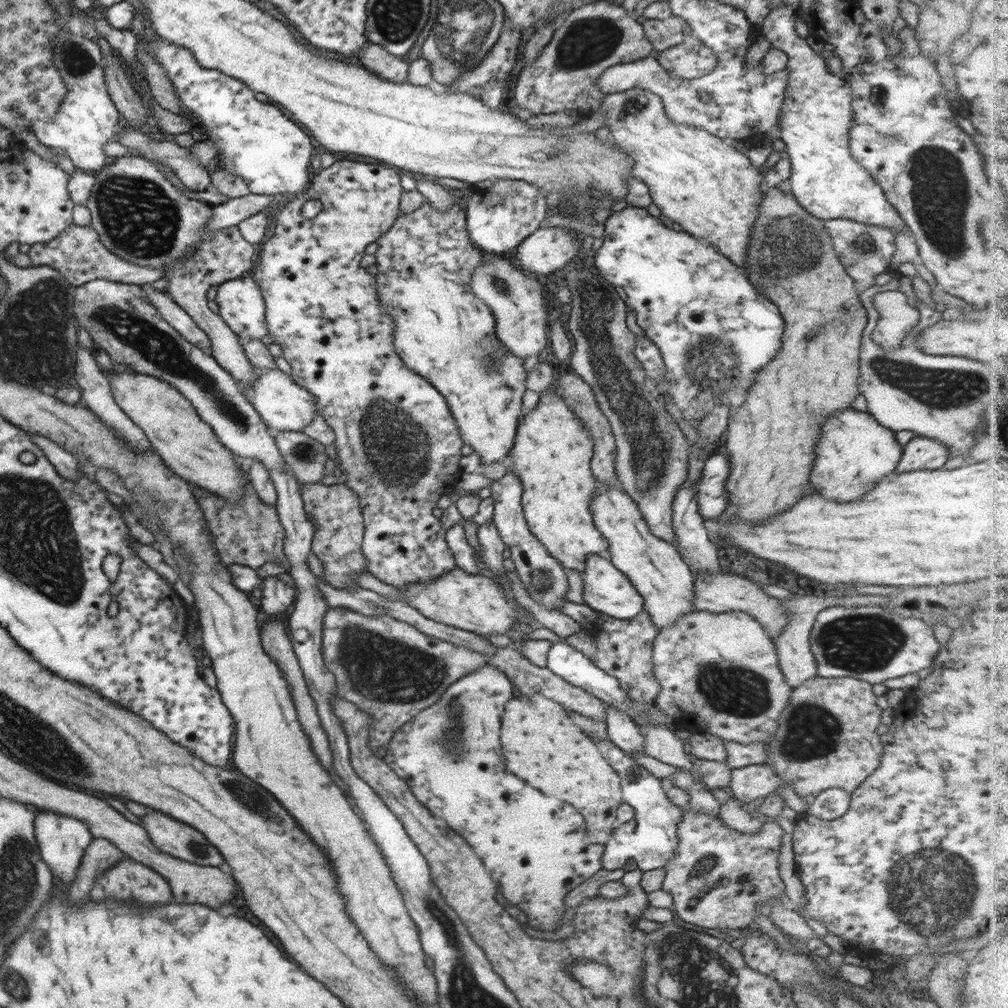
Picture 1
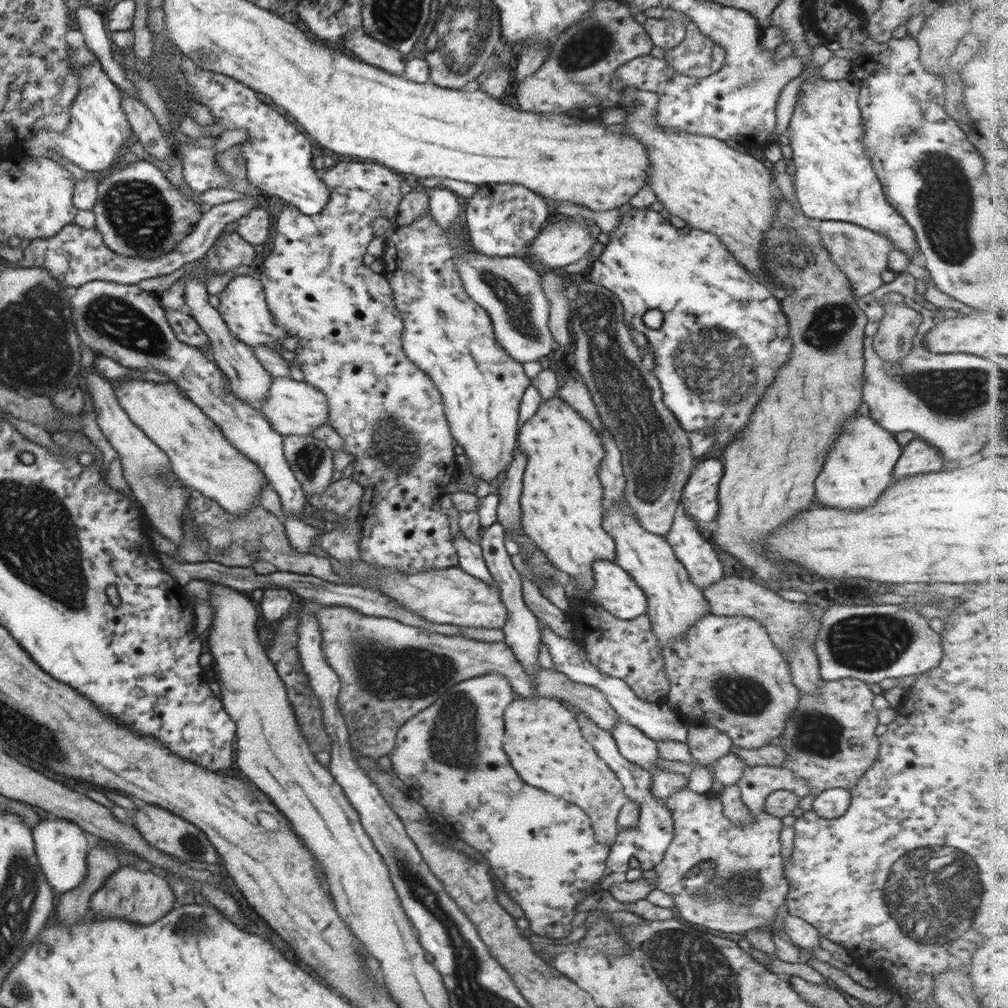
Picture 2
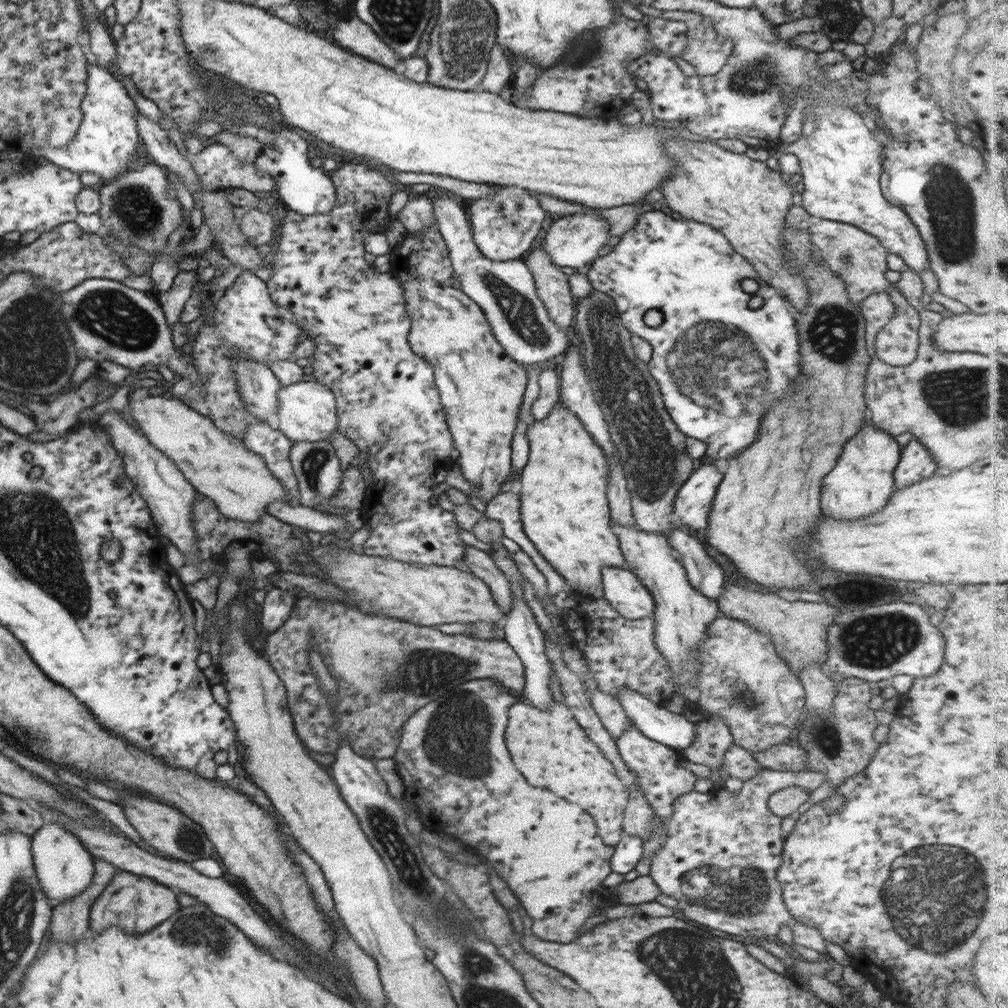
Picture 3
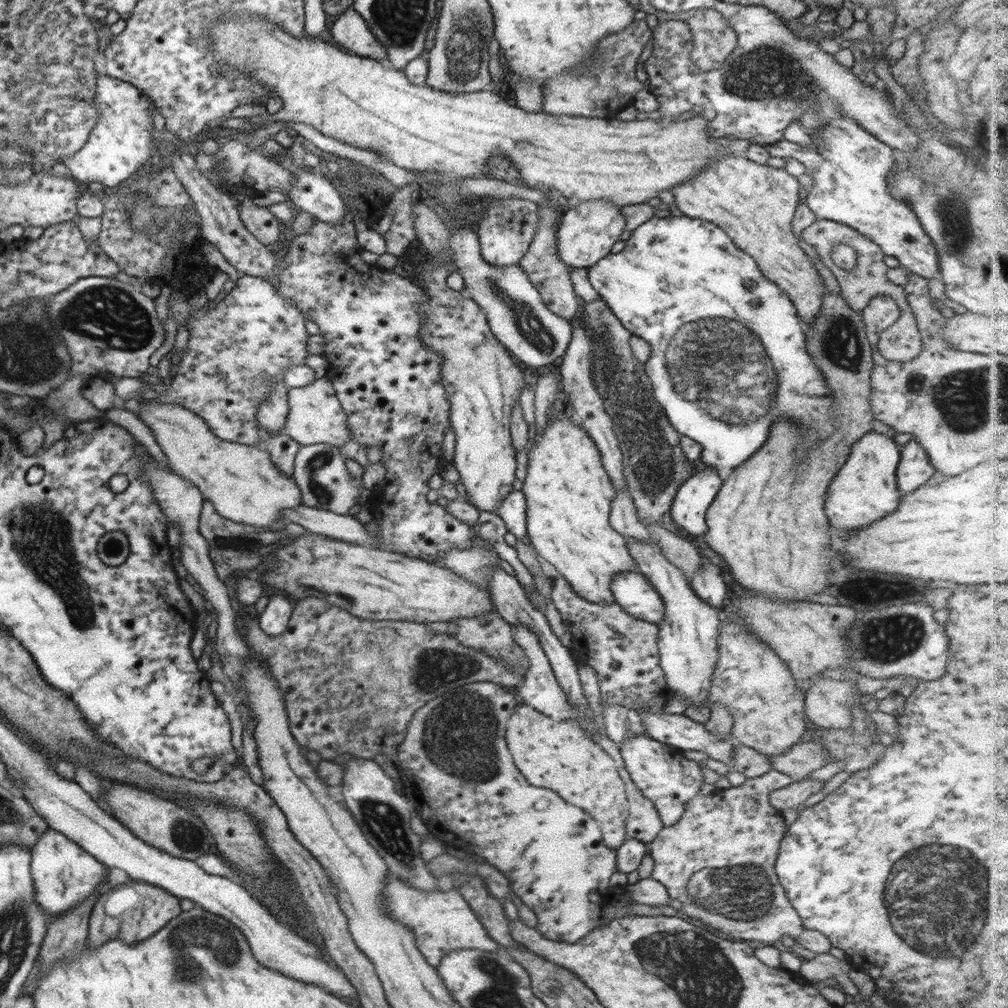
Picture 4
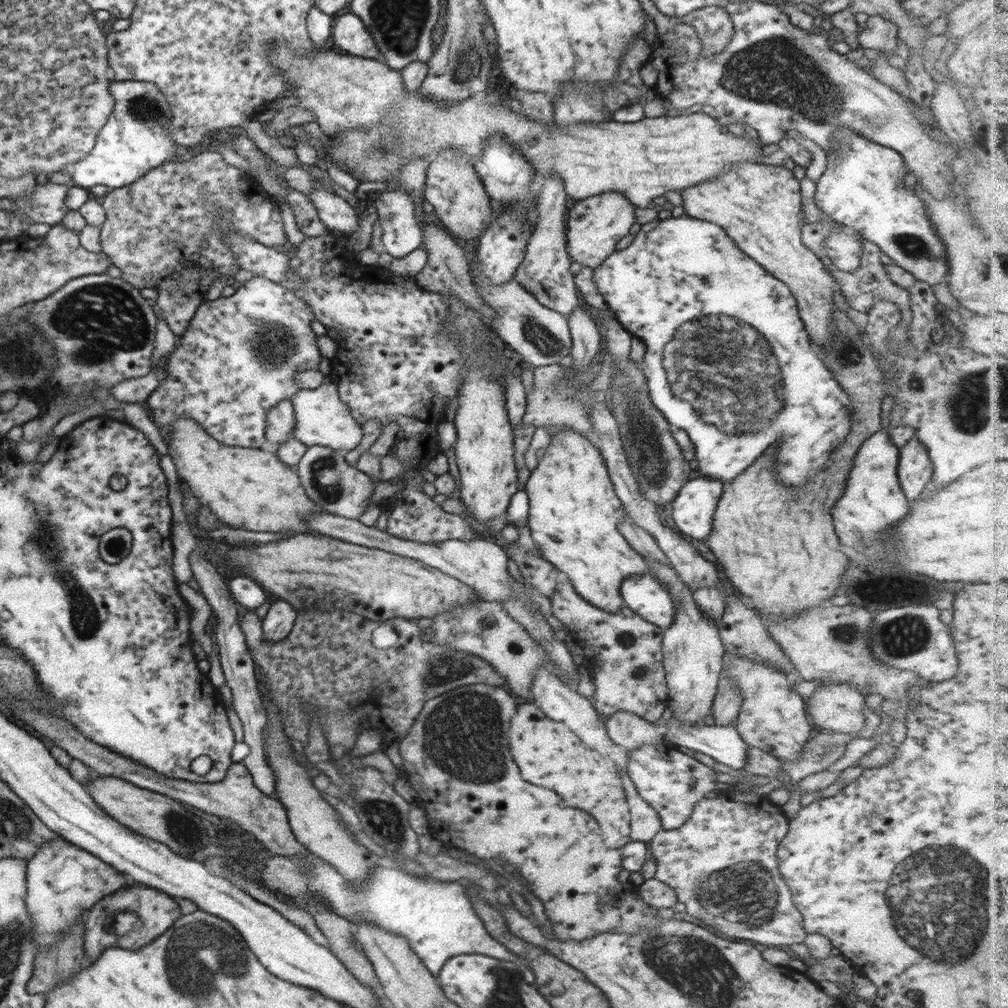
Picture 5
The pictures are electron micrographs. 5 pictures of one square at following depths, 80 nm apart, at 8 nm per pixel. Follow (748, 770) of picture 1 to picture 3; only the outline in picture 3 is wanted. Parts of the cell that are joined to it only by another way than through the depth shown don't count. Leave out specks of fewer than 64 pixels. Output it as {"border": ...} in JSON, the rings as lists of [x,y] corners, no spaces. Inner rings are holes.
{"border":[[[762,768],[754,776],[744,781],[740,792],[737,792],[736,795],[734,795],[733,792],[728,792],[723,787],[716,788],[713,791],[703,792],[703,794],[695,790],[681,794],[673,802],[672,816],[666,823],[666,827],[664,827],[664,832],[666,832],[667,835],[663,838],[663,845],[655,852],[654,858],[651,859],[649,875],[652,877],[653,882],[658,885],[661,892],[679,901],[678,909],[682,912],[683,916],[688,918],[693,924],[699,923],[702,926],[710,926],[710,928],[714,928],[714,930],[722,930],[722,932],[734,934],[734,936],[753,936],[753,938],[772,938],[774,934],[780,931],[779,928],[784,925],[792,928],[796,920],[786,908],[783,899],[783,888],[777,879],[778,867],[783,862],[783,846],[785,841],[782,831],[782,818],[781,816],[774,815],[767,807],[767,800],[773,792],[783,788],[799,786],[802,789],[811,791],[818,788],[823,782],[825,782],[824,775],[821,772],[815,772],[815,770],[794,772]]]}

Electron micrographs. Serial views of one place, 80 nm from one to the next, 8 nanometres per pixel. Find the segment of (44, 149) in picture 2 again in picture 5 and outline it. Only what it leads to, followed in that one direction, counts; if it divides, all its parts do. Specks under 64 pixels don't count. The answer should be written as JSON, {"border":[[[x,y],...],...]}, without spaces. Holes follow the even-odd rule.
{"border":[[[136,80],[110,82],[110,95],[114,99],[114,110],[108,117],[104,128],[100,128],[98,136],[96,136],[96,146],[78,162],[72,165],[72,184],[85,188],[92,186],[107,186],[109,190],[119,189],[143,177],[148,171],[159,167],[166,162],[174,161],[175,150],[178,143],[172,139],[170,133],[170,124],[172,115],[172,107],[166,101],[164,93],[158,91],[158,87],[154,83],[144,83]]]}

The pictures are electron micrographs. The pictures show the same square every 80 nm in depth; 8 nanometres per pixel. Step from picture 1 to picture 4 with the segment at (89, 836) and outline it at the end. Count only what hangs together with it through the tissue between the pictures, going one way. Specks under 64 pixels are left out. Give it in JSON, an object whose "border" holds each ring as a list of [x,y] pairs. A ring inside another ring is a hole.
{"border":[[[50,829],[43,832],[31,846],[31,875],[35,888],[35,899],[50,924],[56,915],[79,905],[94,891],[104,894],[112,886],[109,883],[109,869],[94,856],[88,854],[79,844],[72,842],[65,834]]]}

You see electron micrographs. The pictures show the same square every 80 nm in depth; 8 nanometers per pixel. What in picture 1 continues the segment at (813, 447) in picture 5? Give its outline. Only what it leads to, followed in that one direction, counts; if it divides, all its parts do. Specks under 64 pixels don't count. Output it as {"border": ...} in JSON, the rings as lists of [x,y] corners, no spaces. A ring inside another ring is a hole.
{"border":[[[619,205],[610,211],[609,217],[605,222],[605,235],[603,244],[591,255],[591,261],[598,270],[598,275],[603,276],[616,289],[616,292],[625,300],[626,306],[636,312],[637,324],[646,332],[652,344],[654,344],[663,358],[665,367],[665,378],[668,381],[666,394],[672,402],[682,411],[684,419],[687,421],[698,421],[704,419],[714,408],[722,407],[729,412],[735,410],[744,403],[748,388],[752,386],[755,376],[759,370],[766,366],[780,350],[782,350],[781,336],[784,330],[784,319],[779,308],[769,298],[764,298],[762,290],[758,292],[748,280],[744,267],[734,266],[731,260],[724,258],[722,254],[716,252],[716,248],[703,238],[696,238],[689,232],[674,231],[662,224],[658,217],[652,217],[645,208],[634,208],[627,205]]]}

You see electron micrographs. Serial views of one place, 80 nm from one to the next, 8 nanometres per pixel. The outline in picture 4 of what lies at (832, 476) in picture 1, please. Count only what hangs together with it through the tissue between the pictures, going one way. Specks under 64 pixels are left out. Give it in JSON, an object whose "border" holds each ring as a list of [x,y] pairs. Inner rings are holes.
{"border":[[[876,431],[862,435],[851,448],[843,467],[828,488],[828,498],[824,504],[830,524],[842,532],[862,528],[886,514],[890,514],[900,500],[896,471],[901,457],[901,449],[893,437]]]}

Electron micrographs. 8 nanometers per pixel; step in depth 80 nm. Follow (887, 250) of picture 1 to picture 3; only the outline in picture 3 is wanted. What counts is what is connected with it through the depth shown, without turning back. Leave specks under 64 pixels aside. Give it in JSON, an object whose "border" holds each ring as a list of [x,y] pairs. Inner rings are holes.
{"border":[[[824,219],[816,225],[810,226],[808,232],[815,251],[822,254],[826,265],[832,267],[844,281],[851,301],[858,303],[871,294],[886,292],[893,304],[900,308],[900,312],[906,312],[906,310],[914,312],[910,308],[911,304],[907,298],[884,277],[884,273],[889,269],[887,267],[888,252],[887,248],[874,235],[868,234],[864,229],[853,224]]]}

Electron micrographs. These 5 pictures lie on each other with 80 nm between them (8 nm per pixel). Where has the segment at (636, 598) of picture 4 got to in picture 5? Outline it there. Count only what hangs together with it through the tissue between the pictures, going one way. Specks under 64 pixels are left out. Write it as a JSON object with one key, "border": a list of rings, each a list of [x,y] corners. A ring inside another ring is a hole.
{"border":[[[651,573],[628,576],[620,586],[623,606],[663,629],[672,626],[676,616],[676,606],[669,592]]]}

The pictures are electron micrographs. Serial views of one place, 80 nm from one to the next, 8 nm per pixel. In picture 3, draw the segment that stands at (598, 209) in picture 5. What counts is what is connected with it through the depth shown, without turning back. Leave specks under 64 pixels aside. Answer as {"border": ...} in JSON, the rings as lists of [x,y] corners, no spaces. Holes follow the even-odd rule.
{"border":[[[588,209],[586,214],[573,214],[564,217],[553,217],[543,229],[543,249],[560,267],[568,266],[576,271],[585,270],[598,257],[598,250],[608,245],[608,223],[602,221],[595,210]]]}

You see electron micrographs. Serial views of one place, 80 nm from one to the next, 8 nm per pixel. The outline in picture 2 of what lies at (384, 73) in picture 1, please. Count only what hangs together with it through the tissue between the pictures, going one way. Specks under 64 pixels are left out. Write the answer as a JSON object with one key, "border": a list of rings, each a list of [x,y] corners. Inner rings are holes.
{"border":[[[363,26],[348,30],[342,44],[364,63],[398,77],[404,73],[406,60],[402,58],[403,54],[368,36]]]}

